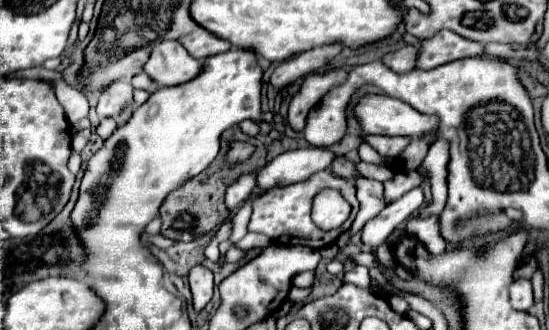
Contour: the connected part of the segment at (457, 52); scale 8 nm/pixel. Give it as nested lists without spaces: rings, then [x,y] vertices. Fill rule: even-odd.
[[[440,30],[436,36],[418,42],[418,60],[416,68],[432,70],[440,64],[468,58],[468,56],[482,56],[484,48],[480,42],[464,40],[452,30]]]

